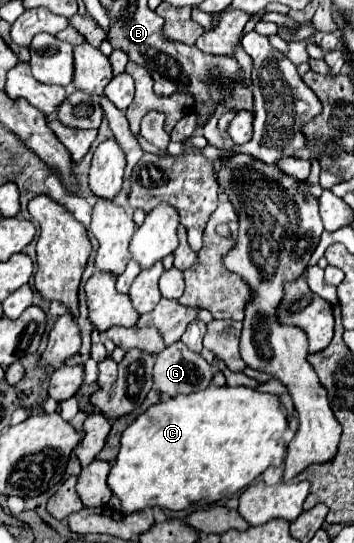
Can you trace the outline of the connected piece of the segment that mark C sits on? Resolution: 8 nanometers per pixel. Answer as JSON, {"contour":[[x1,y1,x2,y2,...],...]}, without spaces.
{"contour":[[207,387,191,395,177,395,149,407,121,435,121,449,109,471,107,485,121,501,121,513,131,515,145,507,183,511,211,505,249,487,267,467,277,467,285,459,283,431,287,413,275,395,249,387]]}

